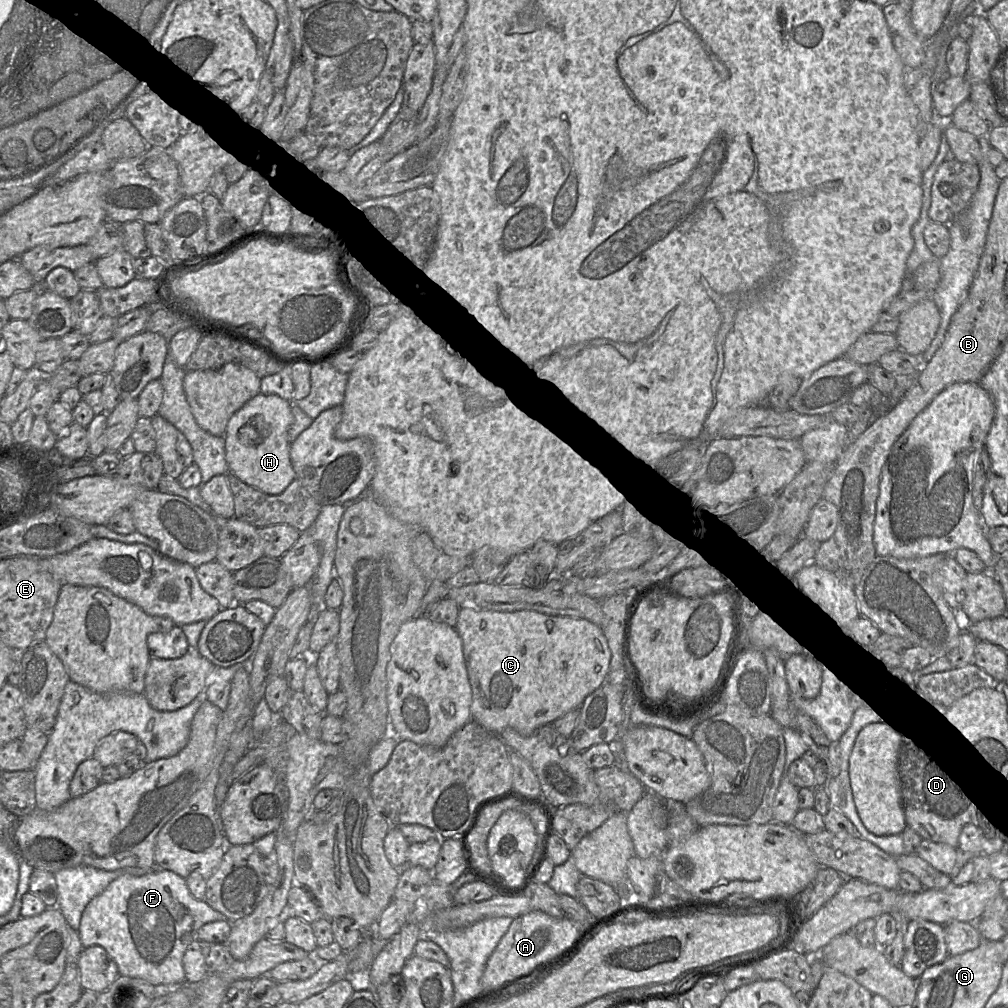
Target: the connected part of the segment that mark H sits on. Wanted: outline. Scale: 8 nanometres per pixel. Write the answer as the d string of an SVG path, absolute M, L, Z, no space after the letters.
M258 393L247 401L229 419L224 434L228 470L244 483L266 494L280 494L295 479L296 473L290 459L288 430L293 422L292 402L276 394Z

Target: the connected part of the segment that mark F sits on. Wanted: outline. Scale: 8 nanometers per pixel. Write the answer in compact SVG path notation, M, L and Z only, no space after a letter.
M158 867L149 871L147 874L142 876L132 876L128 874L124 874L114 881L112 881L107 888L98 896L94 897L85 907L81 920L80 926L77 930L79 933L79 937L82 943L83 948L88 948L90 946L101 946L103 947L107 953L111 956L111 958L115 961L119 974L121 976L132 977L132 978L140 978L143 979L153 986L164 989L172 989L175 988L185 981L185 972L183 969L183 956L187 949L187 946L196 939L196 934L198 930L205 924L210 922L215 922L219 920L226 920L225 916L220 912L212 909L205 900L197 900L191 894L186 885L185 879L175 874L174 872L162 870Z

